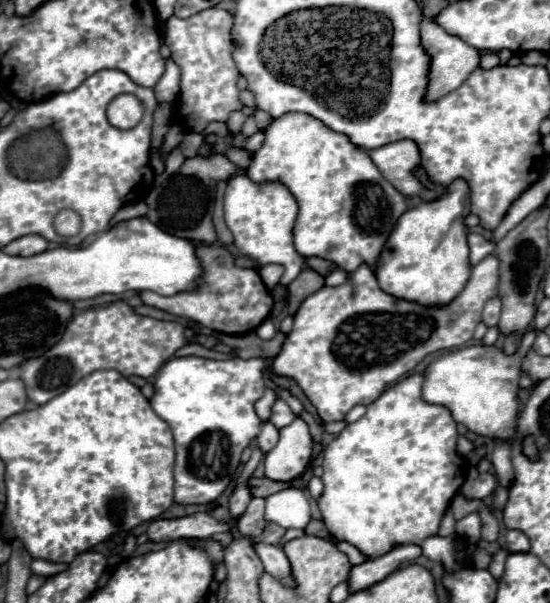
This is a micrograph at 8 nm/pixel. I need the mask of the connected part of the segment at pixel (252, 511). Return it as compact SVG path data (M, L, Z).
M253 497L247 511L235 521L235 527L241 535L255 535L259 537L266 528L266 521L263 518L265 513L265 499Z

